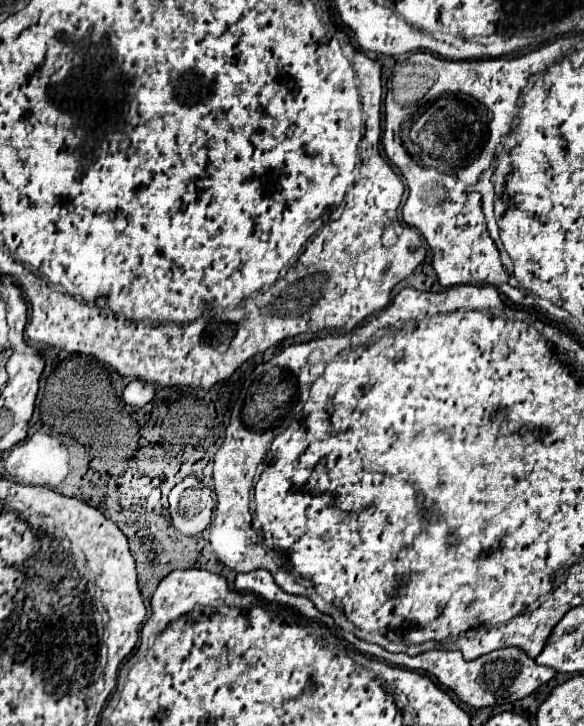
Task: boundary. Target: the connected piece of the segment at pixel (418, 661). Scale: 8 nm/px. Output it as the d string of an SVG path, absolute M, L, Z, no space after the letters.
M340 630L340 634L350 642L354 644L360 652L364 654L370 654L378 660L384 660L388 664L394 664L394 666L404 666L404 668L410 668L410 670L416 670L416 672L426 672L430 676L436 676L436 680L450 688L460 702L468 704L470 708L488 708L488 706L496 706L496 704L502 704L502 702L514 702L514 700L520 700L520 698L526 698L530 696L540 684L546 684L550 682L554 676L556 676L556 670L548 668L548 666L538 666L524 650L520 648L500 648L500 650L494 650L490 654L484 654L476 660L464 660L462 654L456 650L456 652L446 652L446 650L428 650L428 652L422 652L418 656L408 656L408 654L392 654L392 652L386 652L382 646L376 646L376 644L368 644L368 642L362 642L358 640L354 634L350 632L344 632Z

